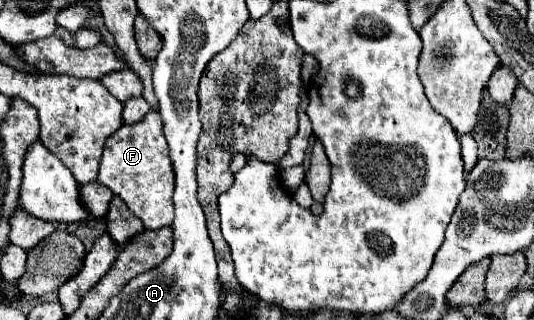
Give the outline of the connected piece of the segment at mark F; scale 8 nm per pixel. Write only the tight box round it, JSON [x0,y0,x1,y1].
[97,111,173,229]

